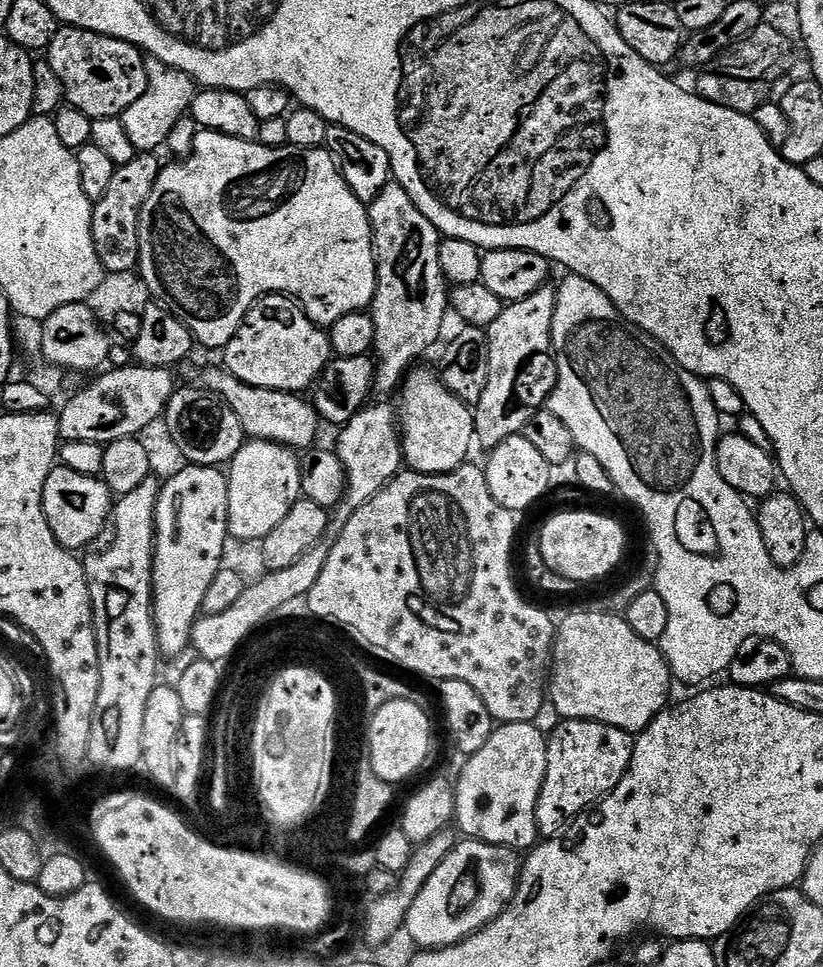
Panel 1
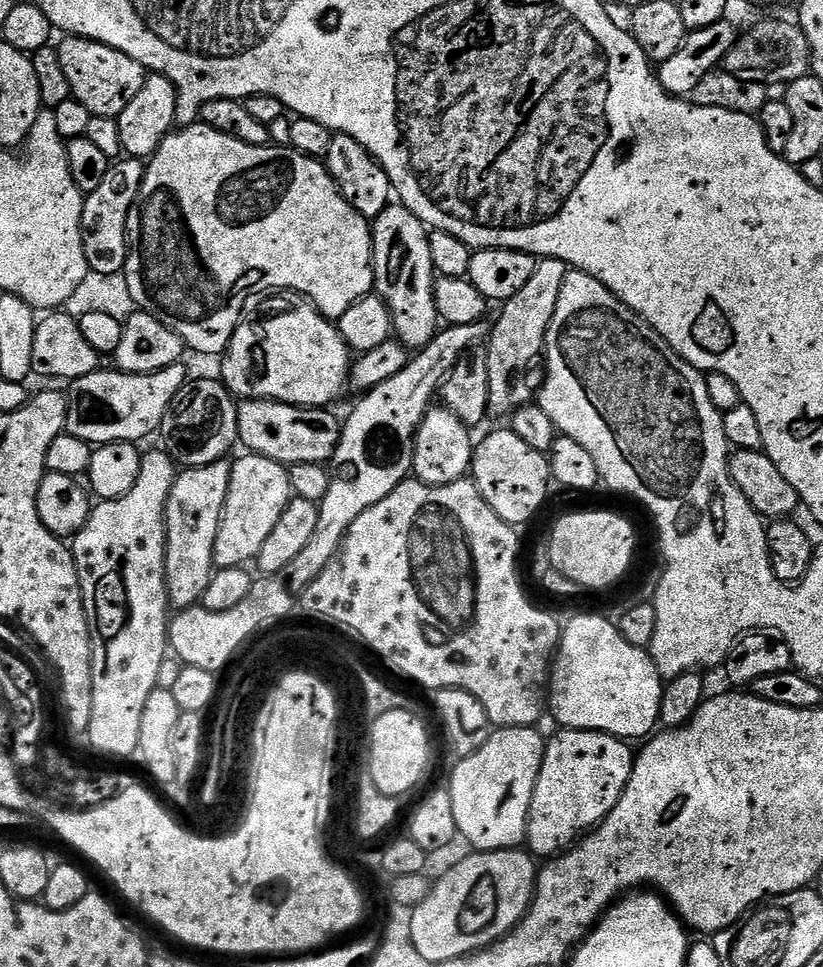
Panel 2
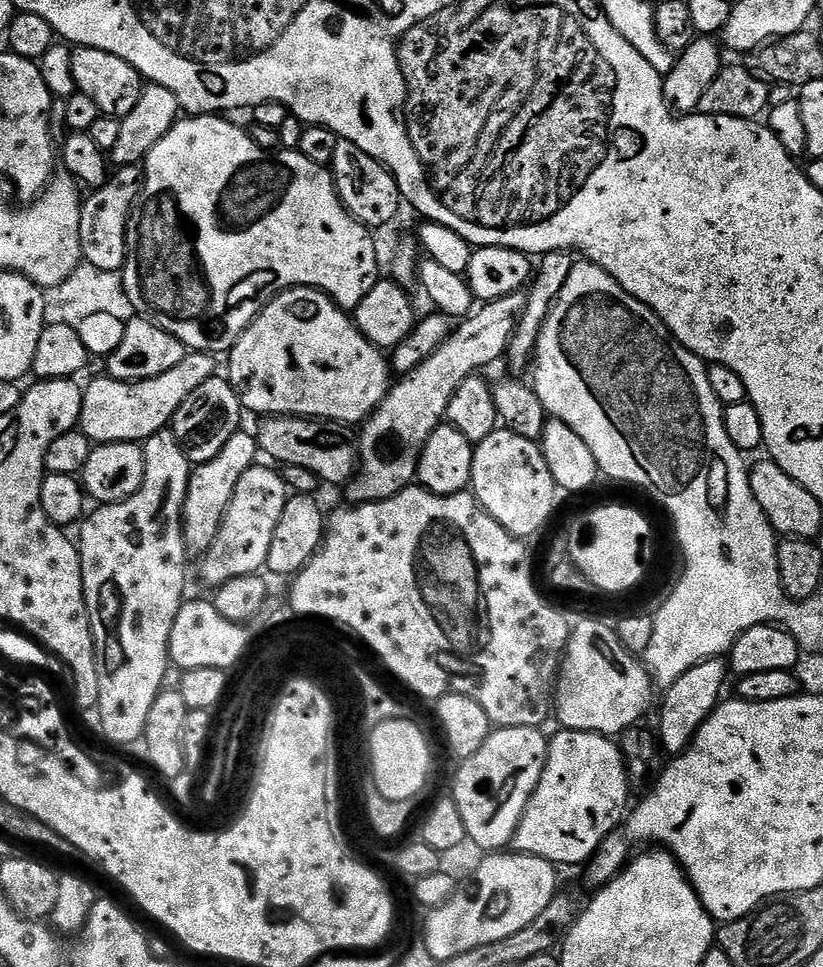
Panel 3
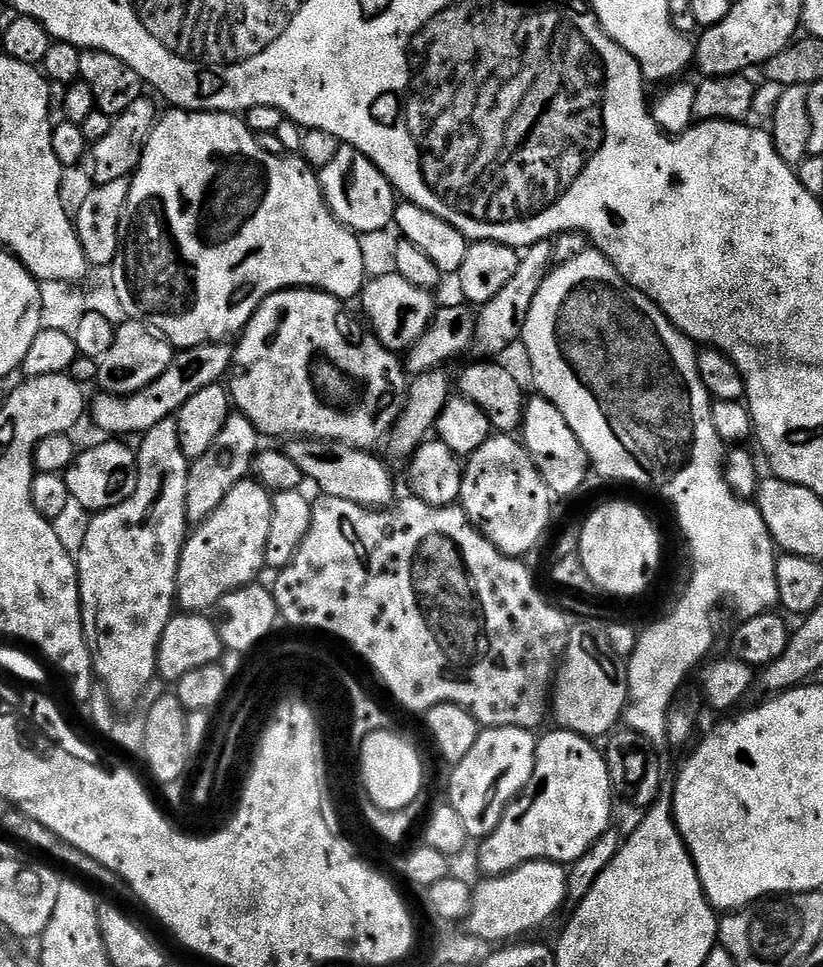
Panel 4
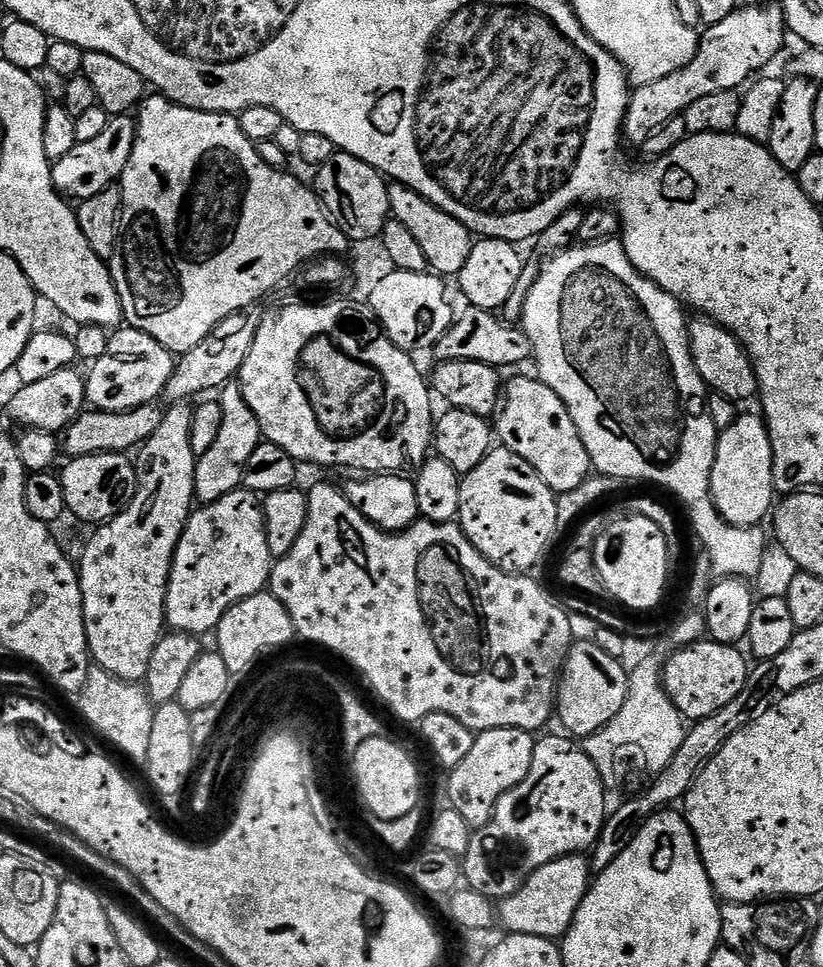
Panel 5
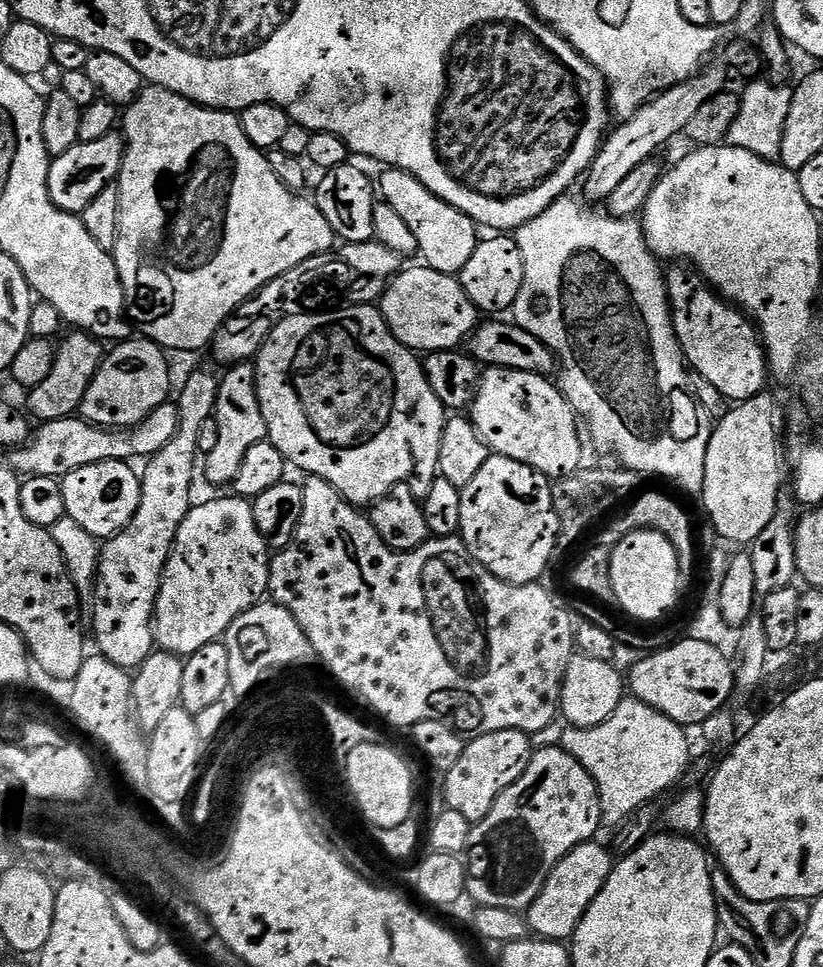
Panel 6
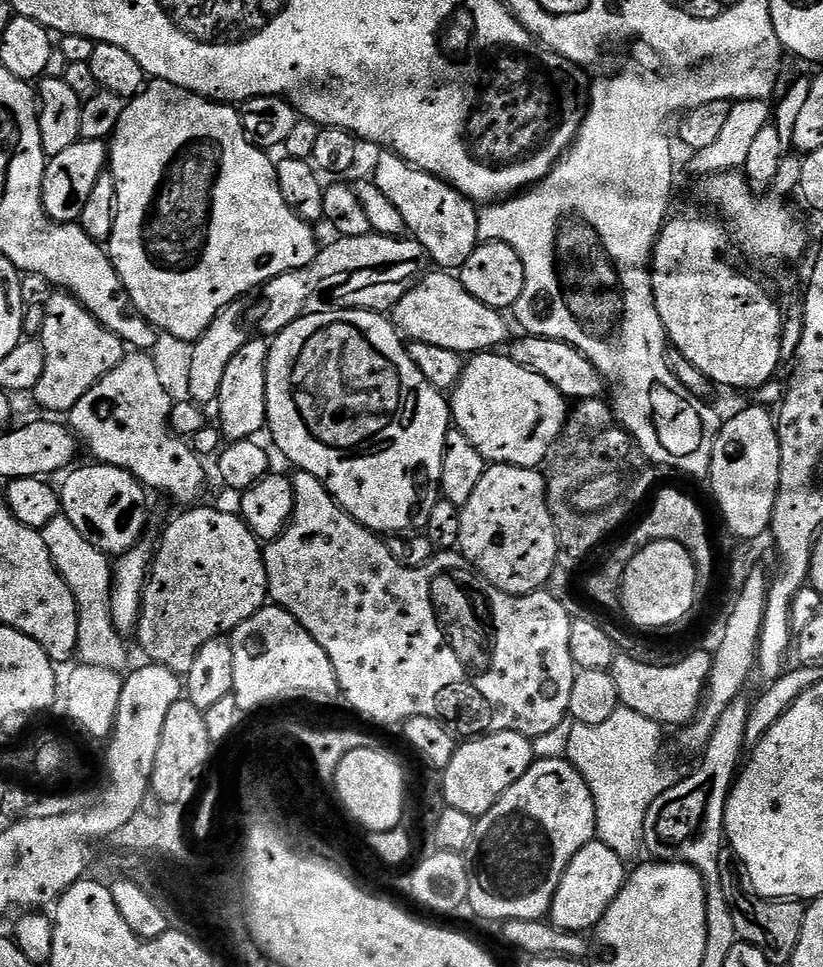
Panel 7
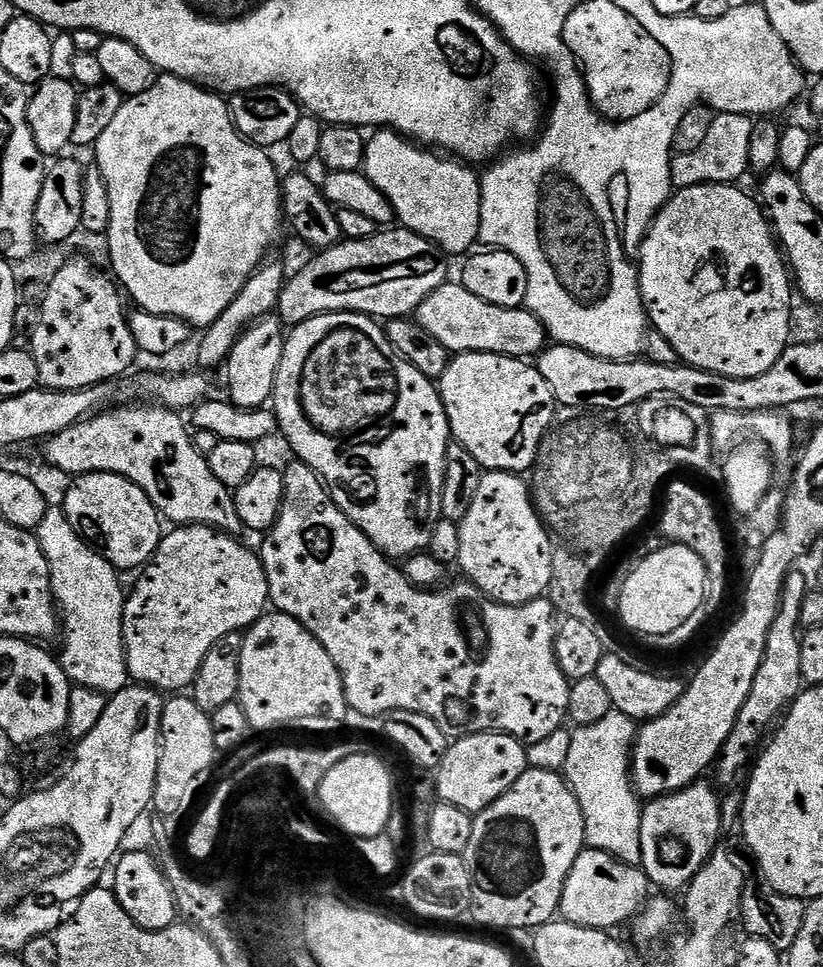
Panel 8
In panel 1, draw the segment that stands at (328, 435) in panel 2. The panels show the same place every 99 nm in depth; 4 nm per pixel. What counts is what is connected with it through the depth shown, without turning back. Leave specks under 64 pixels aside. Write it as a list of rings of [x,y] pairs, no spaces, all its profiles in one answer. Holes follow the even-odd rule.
[[[212,368],[205,372],[201,385],[209,392],[219,395],[238,417],[245,437],[274,441],[293,450],[306,450],[317,440],[320,419],[316,409],[297,393],[270,390],[266,387],[252,387],[234,378],[225,369]]]

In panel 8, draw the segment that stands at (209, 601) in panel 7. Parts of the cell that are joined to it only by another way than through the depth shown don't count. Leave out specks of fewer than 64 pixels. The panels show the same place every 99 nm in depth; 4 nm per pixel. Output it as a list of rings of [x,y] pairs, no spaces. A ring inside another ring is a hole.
[[[189,524],[187,526],[176,526],[171,529],[173,532],[161,539],[160,545],[156,547],[156,552],[152,555],[151,560],[144,565],[139,573],[140,581],[136,584],[136,589],[127,593],[124,601],[124,653],[128,659],[128,675],[137,685],[154,688],[161,694],[180,694],[185,690],[191,689],[192,684],[196,680],[198,670],[202,666],[202,662],[206,658],[206,654],[210,654],[212,647],[222,638],[226,638],[235,632],[243,633],[252,627],[261,616],[265,615],[266,609],[269,607],[268,598],[268,579],[266,578],[266,570],[263,562],[260,561],[259,555],[255,551],[252,552],[244,544],[236,541],[235,535],[227,532],[219,532],[216,528],[207,528],[205,524]]]

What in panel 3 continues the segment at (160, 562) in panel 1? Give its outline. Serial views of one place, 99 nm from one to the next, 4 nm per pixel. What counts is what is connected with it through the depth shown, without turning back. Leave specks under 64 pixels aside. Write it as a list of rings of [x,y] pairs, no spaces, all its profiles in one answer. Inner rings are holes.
[[[236,431],[210,462],[195,465],[191,469],[182,507],[184,546],[189,553],[202,554],[208,548],[210,542],[214,540],[214,534],[218,532],[220,517],[224,515],[226,506],[232,501],[238,478],[242,478],[244,471],[257,463],[256,437],[251,431],[249,433],[244,431]]]

